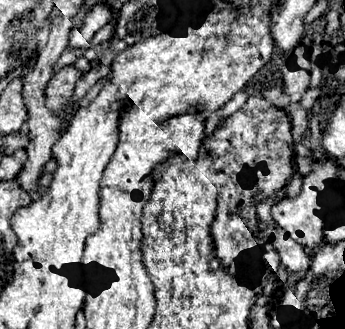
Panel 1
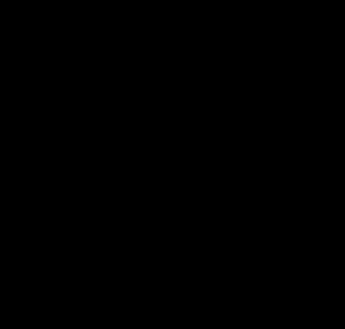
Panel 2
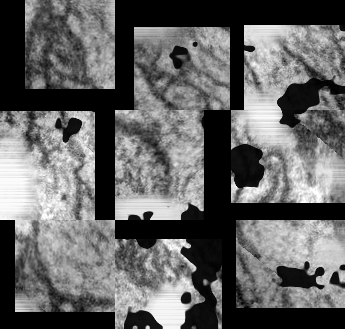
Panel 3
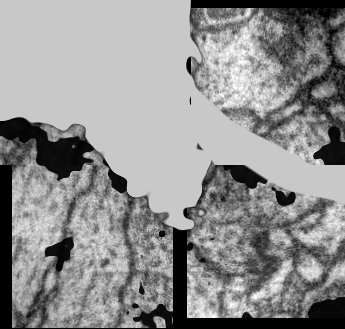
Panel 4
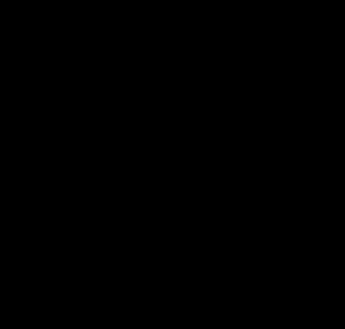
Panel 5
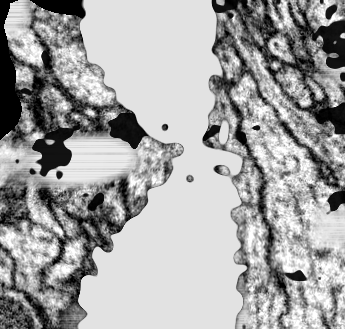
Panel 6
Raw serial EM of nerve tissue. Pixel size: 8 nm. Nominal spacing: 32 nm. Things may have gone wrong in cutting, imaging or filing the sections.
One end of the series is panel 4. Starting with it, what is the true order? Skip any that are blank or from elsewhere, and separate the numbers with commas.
4, 1, 6, 3

